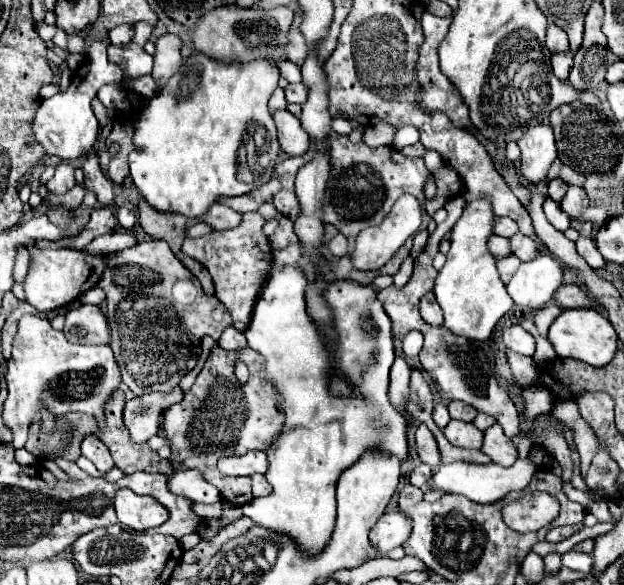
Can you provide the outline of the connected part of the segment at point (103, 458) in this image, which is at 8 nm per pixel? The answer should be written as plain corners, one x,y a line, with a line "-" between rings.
96,434
84,436
80,448
82,448
82,456
92,460
99,471
106,473
114,467
109,449
96,437

